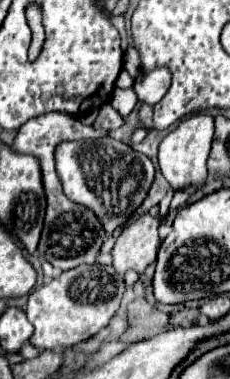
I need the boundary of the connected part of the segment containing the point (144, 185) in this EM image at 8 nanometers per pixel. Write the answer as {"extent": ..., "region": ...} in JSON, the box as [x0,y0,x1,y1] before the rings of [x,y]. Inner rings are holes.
{"extent":[56,137,154,233],"region":[[[112,137],[60,143],[56,149],[56,169],[66,197],[90,207],[102,221],[106,233],[112,233],[132,217],[154,179],[152,161]]]}

